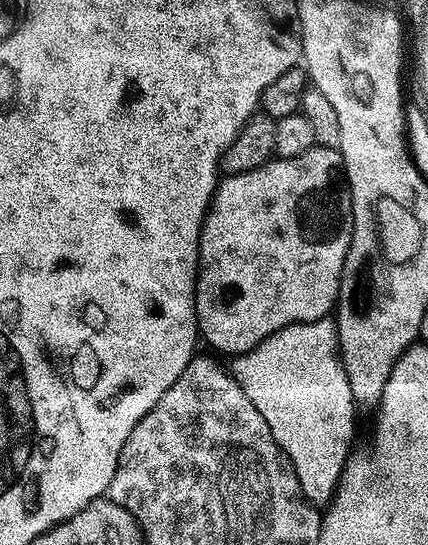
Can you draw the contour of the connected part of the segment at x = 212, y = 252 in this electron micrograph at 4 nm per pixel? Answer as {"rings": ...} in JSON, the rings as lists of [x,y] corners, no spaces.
{"rings":[[[317,145],[302,153],[302,157],[273,157],[258,169],[237,175],[224,175],[221,178],[200,230],[200,265],[196,268],[196,326],[203,342],[205,339],[214,350],[221,351],[225,357],[233,357],[254,350],[284,326],[327,319],[333,314],[336,299],[340,295],[340,274],[346,261],[346,249],[352,236],[352,198],[348,192],[348,180],[344,178],[343,166],[344,158],[340,156],[339,150]]]}

